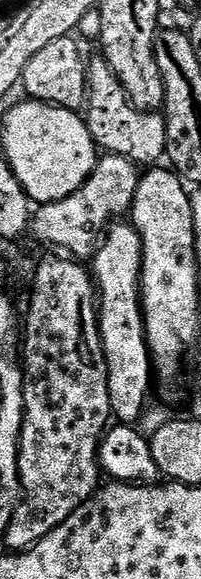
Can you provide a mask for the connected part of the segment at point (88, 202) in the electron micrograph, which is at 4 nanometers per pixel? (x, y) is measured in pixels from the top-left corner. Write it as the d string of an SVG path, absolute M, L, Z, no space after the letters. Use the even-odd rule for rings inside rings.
M101 154L96 160L96 167L86 177L86 181L70 197L60 199L57 203L46 203L35 208L32 216L31 234L36 234L36 239L40 243L45 243L48 249L60 249L65 247L67 254L77 261L91 261L96 258L96 250L104 241L105 228L109 225L123 220L131 212L134 205L134 197L138 193L138 185L142 171L137 164L132 163L121 155Z

